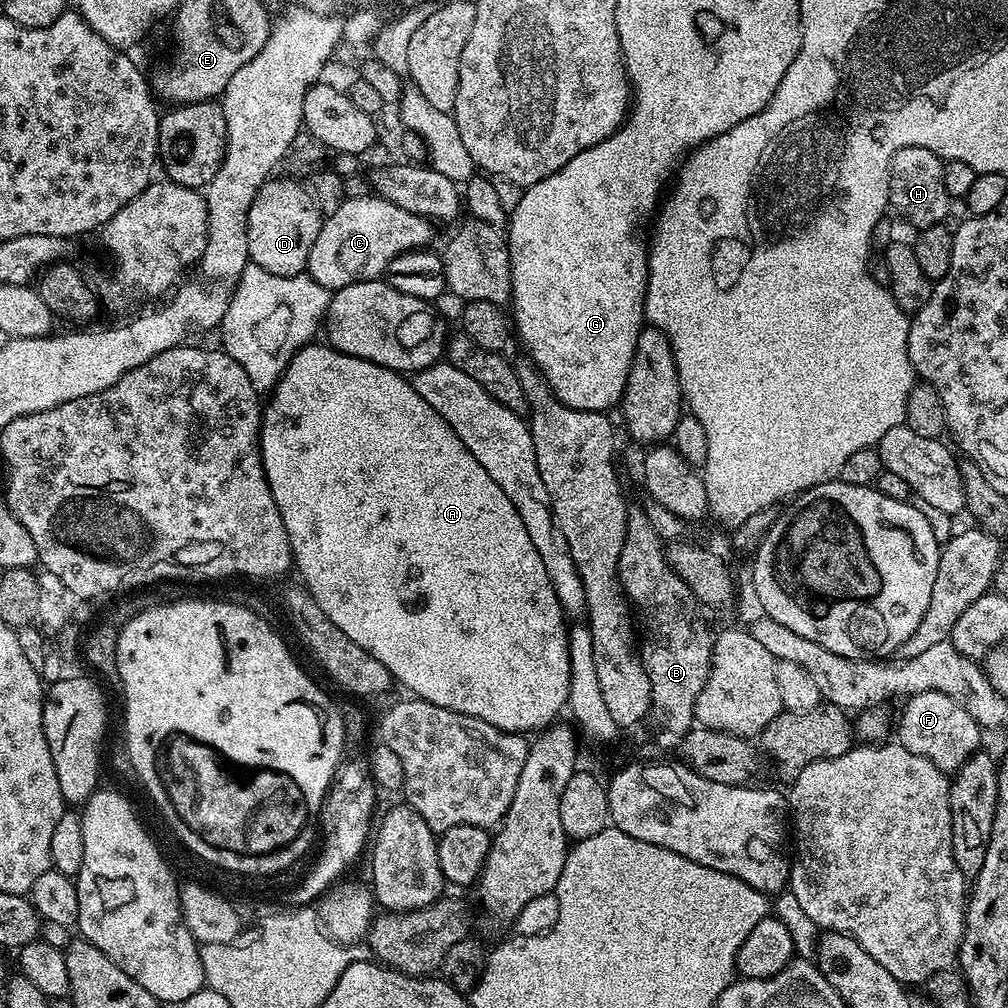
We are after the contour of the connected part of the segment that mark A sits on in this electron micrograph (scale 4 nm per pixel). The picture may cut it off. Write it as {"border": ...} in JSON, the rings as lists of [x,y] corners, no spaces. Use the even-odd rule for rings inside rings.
{"border":[[[313,342],[296,351],[294,358],[281,374],[272,395],[267,397],[260,418],[260,459],[264,461],[264,473],[268,475],[268,485],[274,494],[274,502],[282,514],[282,522],[288,531],[295,571],[297,573],[300,571],[300,576],[304,579],[301,580],[303,587],[307,588],[308,593],[314,598],[314,602],[318,602],[318,606],[322,606],[322,610],[326,610],[330,622],[334,622],[334,626],[338,626],[338,630],[342,630],[342,634],[346,634],[346,638],[350,638],[350,642],[358,642],[358,646],[362,646],[362,650],[366,650],[366,654],[374,654],[374,658],[378,658],[378,662],[382,662],[382,666],[386,666],[386,670],[390,670],[393,681],[399,687],[401,684],[402,687],[409,688],[412,691],[409,693],[413,697],[426,702],[434,702],[434,706],[442,706],[446,710],[473,716],[482,722],[490,722],[490,726],[498,726],[498,730],[503,732],[536,734],[549,727],[550,722],[557,719],[555,716],[560,711],[562,713],[565,711],[568,702],[570,654],[568,653],[569,629],[564,628],[566,613],[554,594],[550,574],[546,574],[546,566],[542,566],[542,558],[538,554],[538,550],[534,550],[534,542],[530,542],[530,534],[526,534],[526,526],[522,526],[522,518],[518,514],[518,510],[514,510],[514,502],[510,502],[510,498],[506,498],[506,494],[502,494],[502,486],[498,486],[498,482],[494,482],[494,478],[490,478],[490,474],[486,474],[486,470],[482,470],[482,466],[476,461],[474,454],[470,454],[470,450],[466,450],[462,438],[458,438],[458,434],[454,434],[454,430],[448,425],[446,418],[442,418],[442,414],[438,414],[438,410],[434,410],[430,406],[430,402],[426,402],[426,398],[422,398],[422,394],[418,394],[418,390],[414,390],[411,379],[407,375],[390,370],[386,366],[378,366],[374,362],[363,360],[357,356],[342,354],[324,342],[321,344]]]}

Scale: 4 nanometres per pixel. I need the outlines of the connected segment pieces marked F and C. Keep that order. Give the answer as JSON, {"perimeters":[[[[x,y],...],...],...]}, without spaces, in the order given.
{"perimeters":[[[[923,692],[907,697],[903,701],[904,709],[900,712],[900,721],[895,721],[895,739],[910,754],[918,754],[945,774],[955,774],[956,771],[968,761],[969,756],[981,751],[980,735],[982,729],[980,723],[966,711],[950,694],[941,692]]],[[[380,195],[349,196],[340,203],[338,210],[334,210],[334,214],[323,217],[318,238],[310,250],[307,275],[314,277],[322,286],[333,290],[350,286],[354,282],[383,277],[396,256],[427,249],[431,245],[428,243],[432,240],[432,228],[433,221],[418,214],[410,214],[410,210],[402,210],[402,206],[394,206],[394,202],[384,200]]]]}

